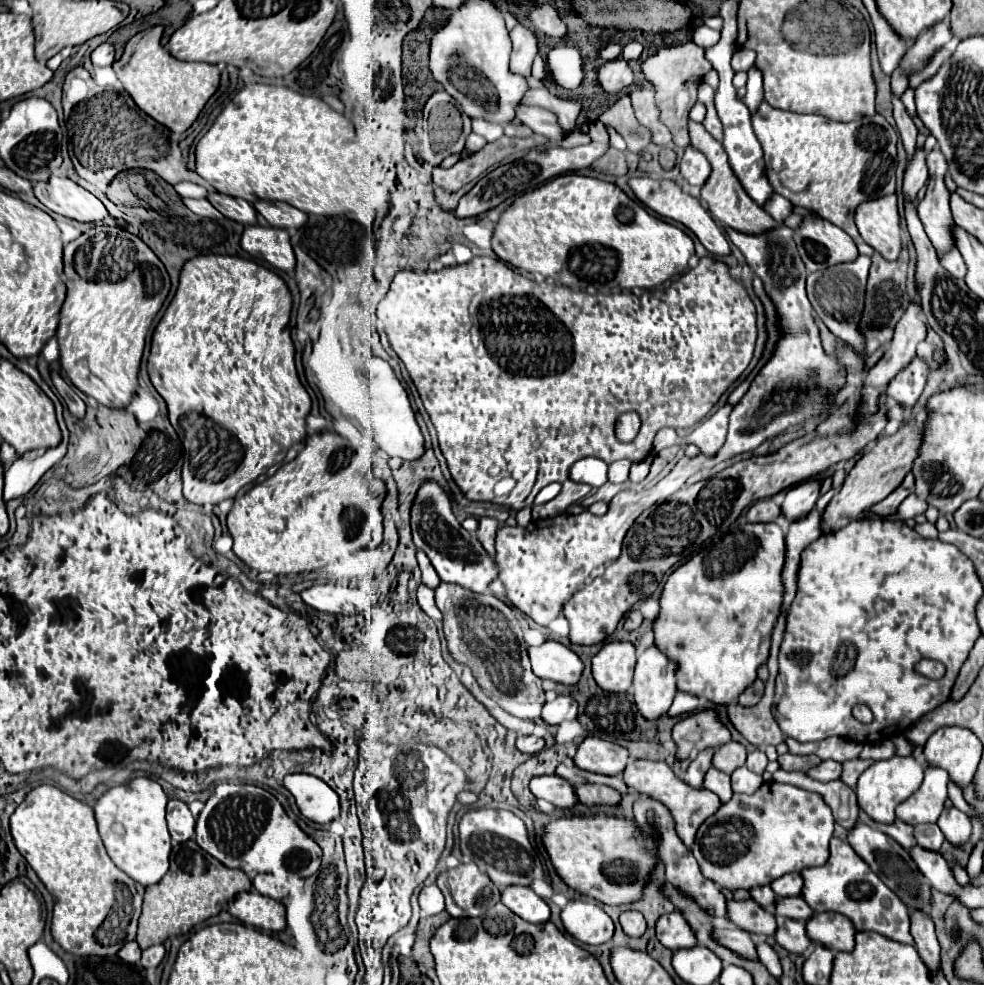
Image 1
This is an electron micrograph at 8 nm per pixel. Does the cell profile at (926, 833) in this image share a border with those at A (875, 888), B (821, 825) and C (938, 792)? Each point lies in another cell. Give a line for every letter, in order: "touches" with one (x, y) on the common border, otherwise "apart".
A: apart
B: apart
C: touches (925, 823)

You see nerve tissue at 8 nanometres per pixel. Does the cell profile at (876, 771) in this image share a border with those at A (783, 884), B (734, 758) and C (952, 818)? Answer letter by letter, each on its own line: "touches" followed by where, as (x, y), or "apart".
A: apart
B: apart
C: apart

